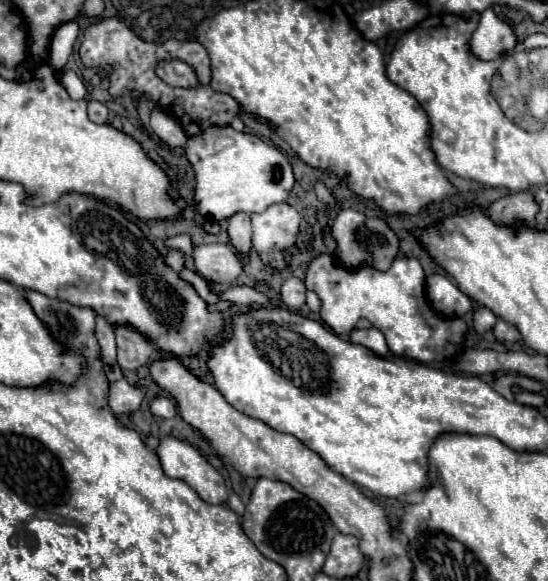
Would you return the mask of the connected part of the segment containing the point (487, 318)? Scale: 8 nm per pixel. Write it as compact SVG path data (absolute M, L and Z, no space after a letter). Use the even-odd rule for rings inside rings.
M477 306L473 310L473 328L477 330L477 334L483 334L483 332L491 330L495 326L495 320L497 320L497 316L485 306Z

